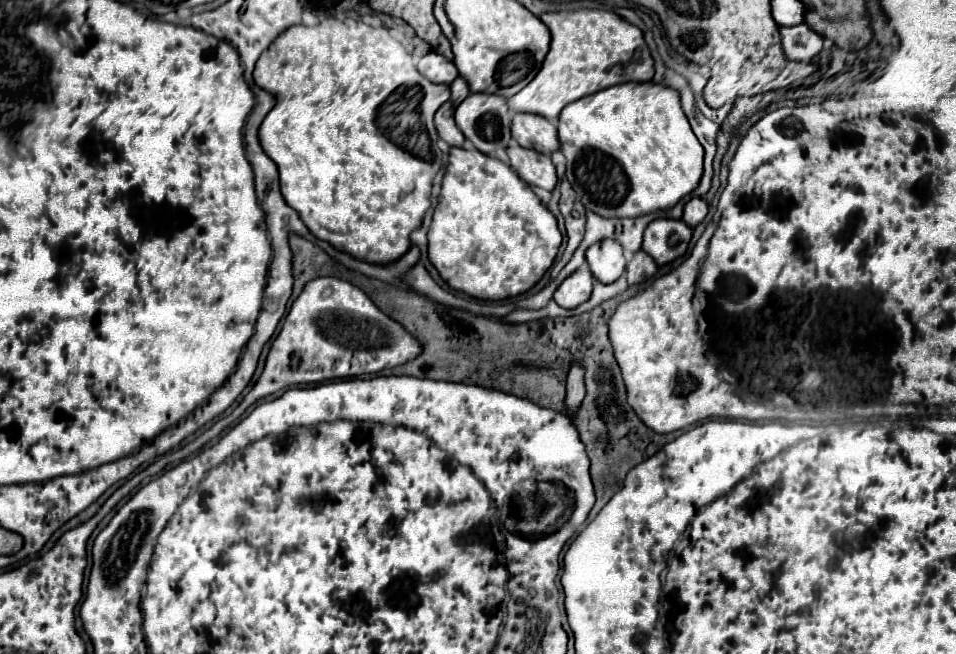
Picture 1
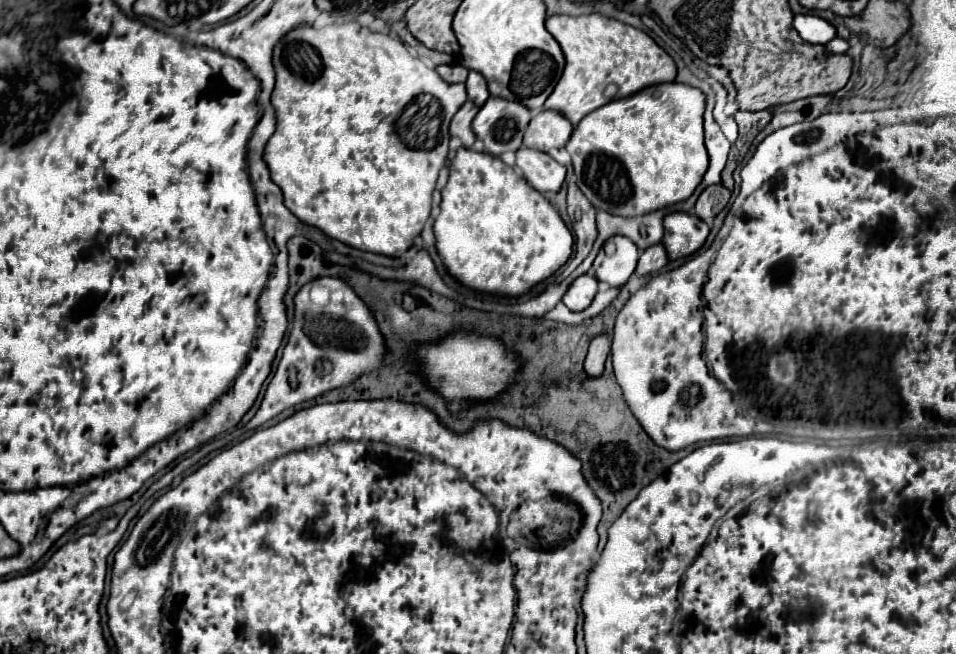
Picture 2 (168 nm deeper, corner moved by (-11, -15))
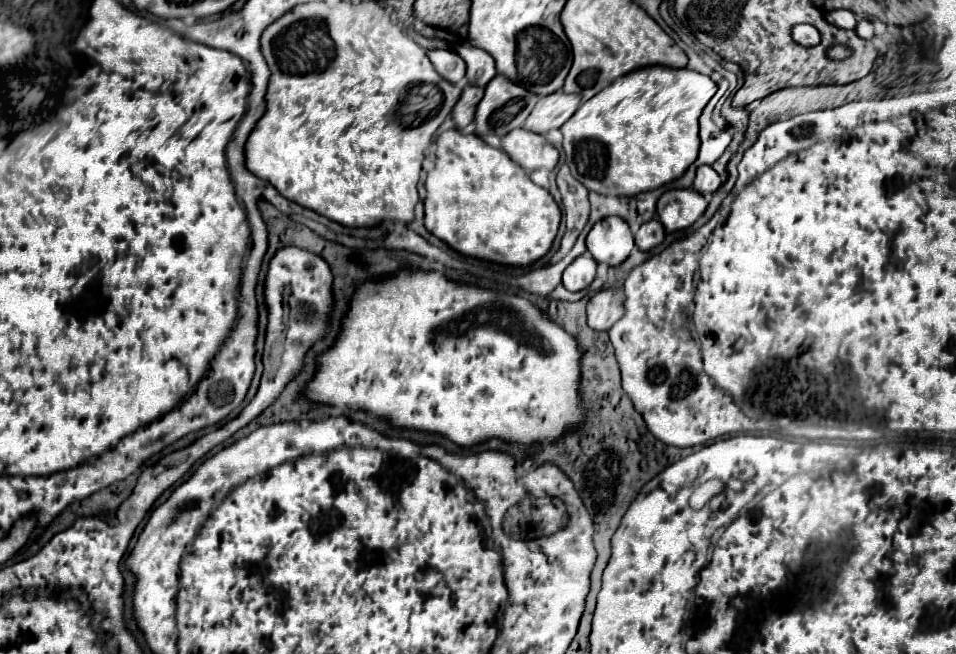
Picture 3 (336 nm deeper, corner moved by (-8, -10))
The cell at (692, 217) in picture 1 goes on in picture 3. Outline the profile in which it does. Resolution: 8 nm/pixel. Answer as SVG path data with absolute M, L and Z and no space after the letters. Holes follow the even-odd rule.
M701 166L701 168L697 170L697 178L695 178L695 182L693 182L693 190L699 192L699 194L703 194L705 198L711 198L711 194L713 194L715 190L719 190L721 184L723 184L723 182L721 182L719 174L717 174L711 166Z

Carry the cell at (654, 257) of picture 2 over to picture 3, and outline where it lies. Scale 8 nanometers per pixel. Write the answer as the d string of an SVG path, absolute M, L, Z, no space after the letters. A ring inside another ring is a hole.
M651 220L651 222L643 224L639 228L639 232L635 234L635 244L641 252L647 252L647 250L659 246L663 240L665 240L665 230L659 220Z

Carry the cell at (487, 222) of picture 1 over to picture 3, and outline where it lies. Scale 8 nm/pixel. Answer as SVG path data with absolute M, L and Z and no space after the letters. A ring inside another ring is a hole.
M449 130L443 132L435 144L435 170L431 170L425 180L425 228L455 252L471 258L515 268L525 268L541 260L551 250L561 224L561 210L553 196L545 188L533 184L529 174L519 164L511 162L507 154L485 144L475 134L465 136L459 130Z

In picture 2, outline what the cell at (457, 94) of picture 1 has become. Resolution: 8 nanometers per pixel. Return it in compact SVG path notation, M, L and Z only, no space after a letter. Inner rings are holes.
M470 71L468 79L466 79L466 91L468 91L468 99L474 101L478 107L482 107L484 101L490 97L488 83L478 71Z

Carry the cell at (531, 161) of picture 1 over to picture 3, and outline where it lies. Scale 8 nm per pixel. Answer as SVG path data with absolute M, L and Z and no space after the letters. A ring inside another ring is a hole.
M523 128L511 130L503 138L503 148L513 162L517 162L525 172L535 172L539 168L553 170L559 164L559 152L545 144L545 138L527 132Z

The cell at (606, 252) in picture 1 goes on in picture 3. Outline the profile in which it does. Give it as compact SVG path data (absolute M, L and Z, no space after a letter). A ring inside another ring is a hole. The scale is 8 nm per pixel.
M621 218L599 220L587 236L587 250L599 264L619 266L629 258L633 248L633 234Z

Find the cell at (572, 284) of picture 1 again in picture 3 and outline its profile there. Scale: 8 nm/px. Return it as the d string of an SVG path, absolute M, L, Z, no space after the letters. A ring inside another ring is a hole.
M579 256L563 272L563 286L569 292L581 292L581 290L585 290L593 282L595 270L597 270L597 262L593 258Z

